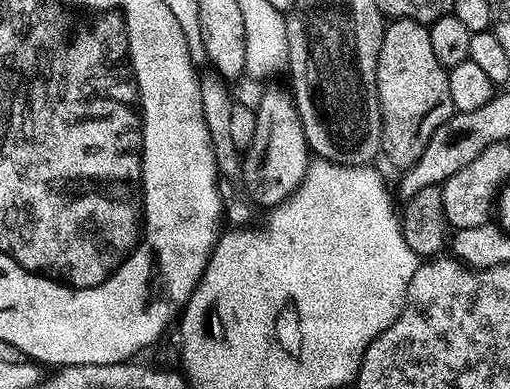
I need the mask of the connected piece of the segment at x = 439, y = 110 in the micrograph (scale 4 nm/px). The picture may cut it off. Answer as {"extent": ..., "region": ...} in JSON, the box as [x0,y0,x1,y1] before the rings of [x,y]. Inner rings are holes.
{"extent":[376,18,454,168],"region":[[[393,18],[380,34],[376,87],[382,120],[382,154],[399,168],[414,165],[426,149],[426,144],[442,124],[454,113],[450,100],[448,70],[438,64],[430,44],[428,26],[413,18]]]}

